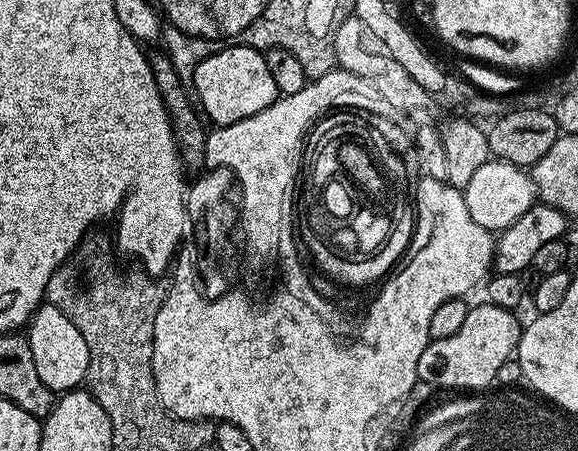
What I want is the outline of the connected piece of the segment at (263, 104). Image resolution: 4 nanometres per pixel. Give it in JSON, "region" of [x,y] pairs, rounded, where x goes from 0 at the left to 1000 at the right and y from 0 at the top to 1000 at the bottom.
{"region":[[[391,98],[372,120],[351,129],[336,153],[332,188],[348,251],[358,264],[363,259],[372,282],[408,275],[429,257],[443,257],[443,248],[457,248],[457,239],[469,235],[484,213],[462,122],[424,98]]]}

